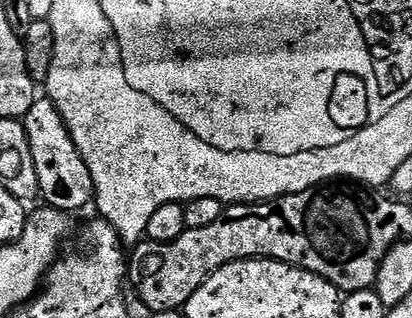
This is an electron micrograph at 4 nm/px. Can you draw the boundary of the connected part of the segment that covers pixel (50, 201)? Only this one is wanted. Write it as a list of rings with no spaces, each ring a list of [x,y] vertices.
[[[49,97],[35,98],[32,109],[28,109],[24,120],[28,133],[28,145],[32,145],[32,162],[36,165],[36,181],[41,202],[57,211],[75,213],[81,207],[90,207],[94,202],[92,173],[84,165],[84,157],[76,149],[72,137],[66,128],[66,122],[60,117],[56,105]]]

